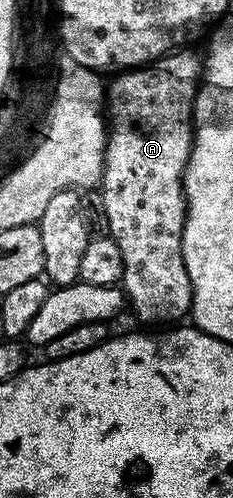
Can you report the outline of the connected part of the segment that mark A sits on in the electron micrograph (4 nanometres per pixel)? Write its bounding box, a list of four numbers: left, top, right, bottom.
[100,48,204,324]

